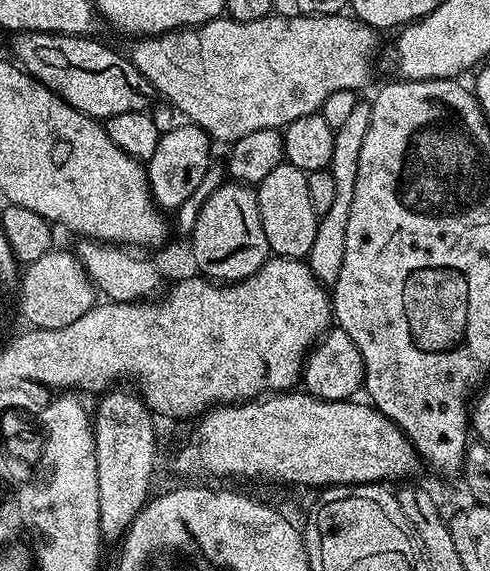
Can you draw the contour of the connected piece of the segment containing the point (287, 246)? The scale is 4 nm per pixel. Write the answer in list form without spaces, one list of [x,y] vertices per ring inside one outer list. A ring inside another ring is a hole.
[[[287,163],[274,167],[266,179],[255,186],[258,211],[262,215],[262,231],[266,231],[266,243],[277,257],[307,258],[314,247],[316,222],[318,220],[310,203],[310,190],[306,188],[308,174]]]

